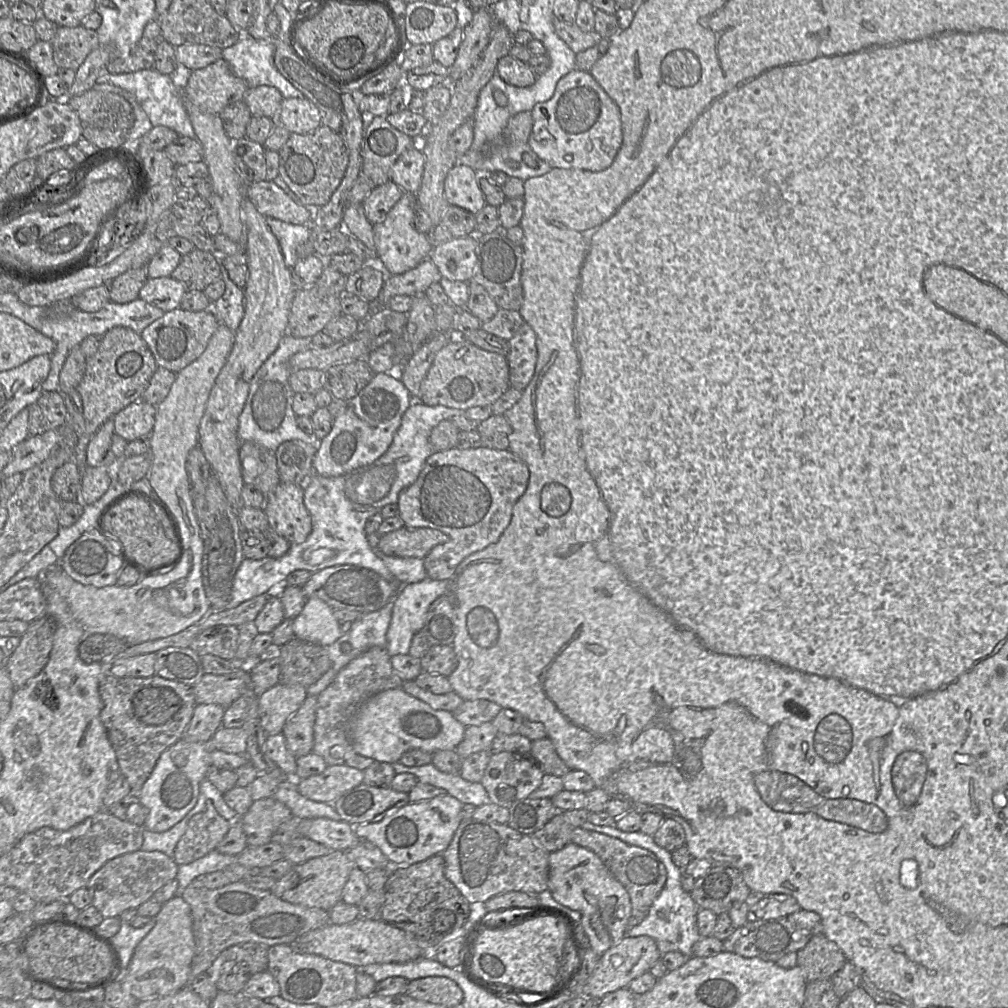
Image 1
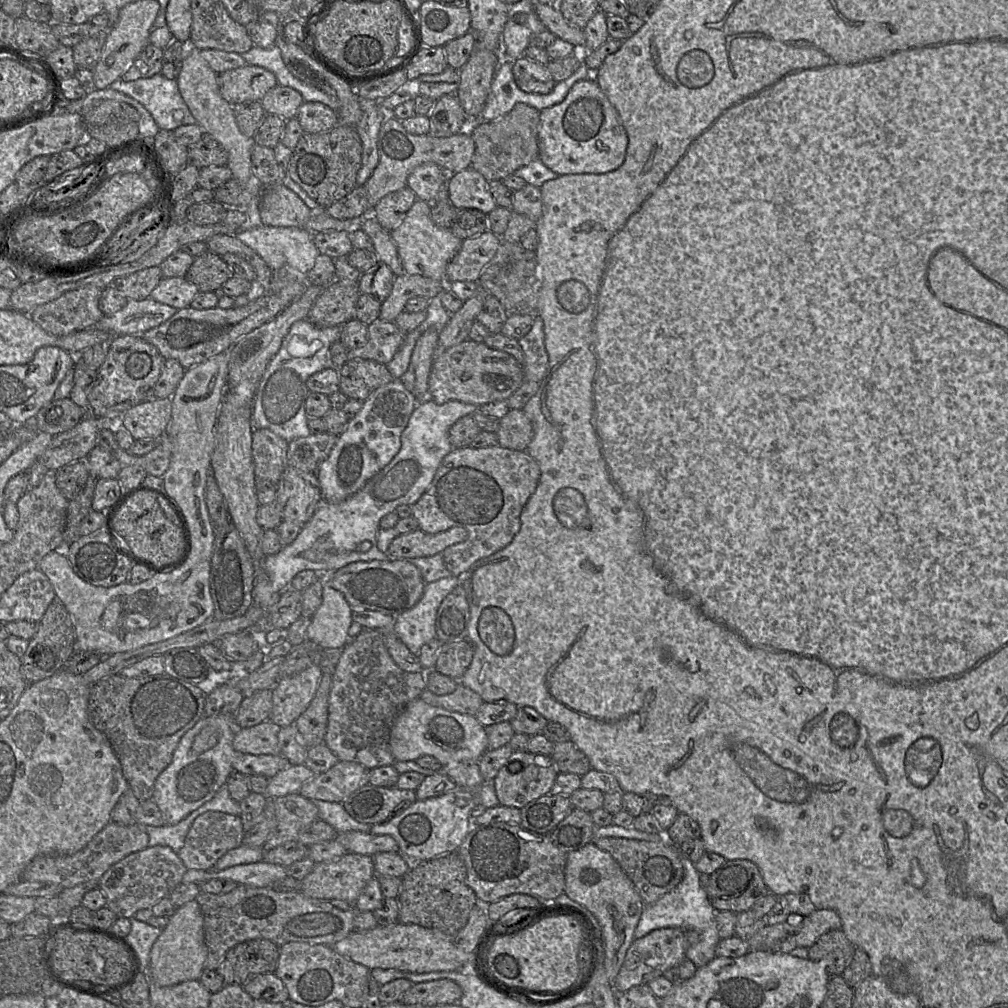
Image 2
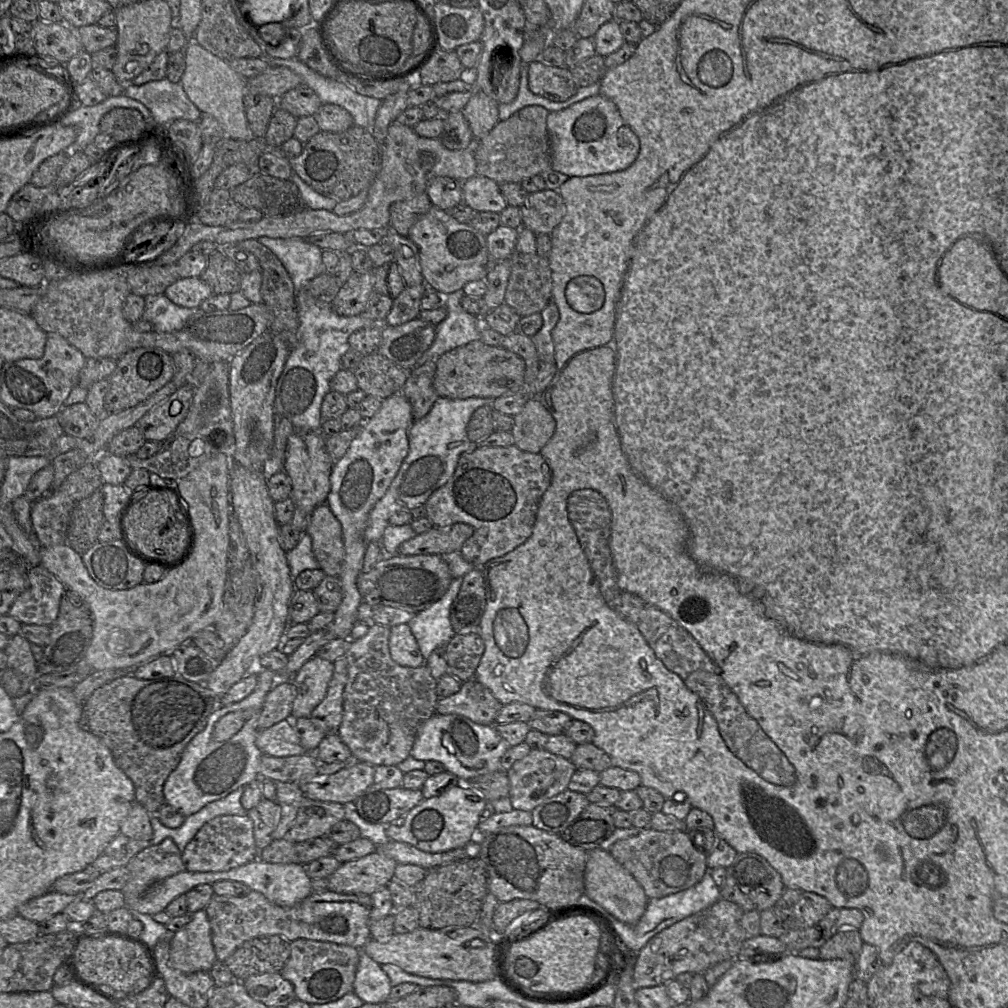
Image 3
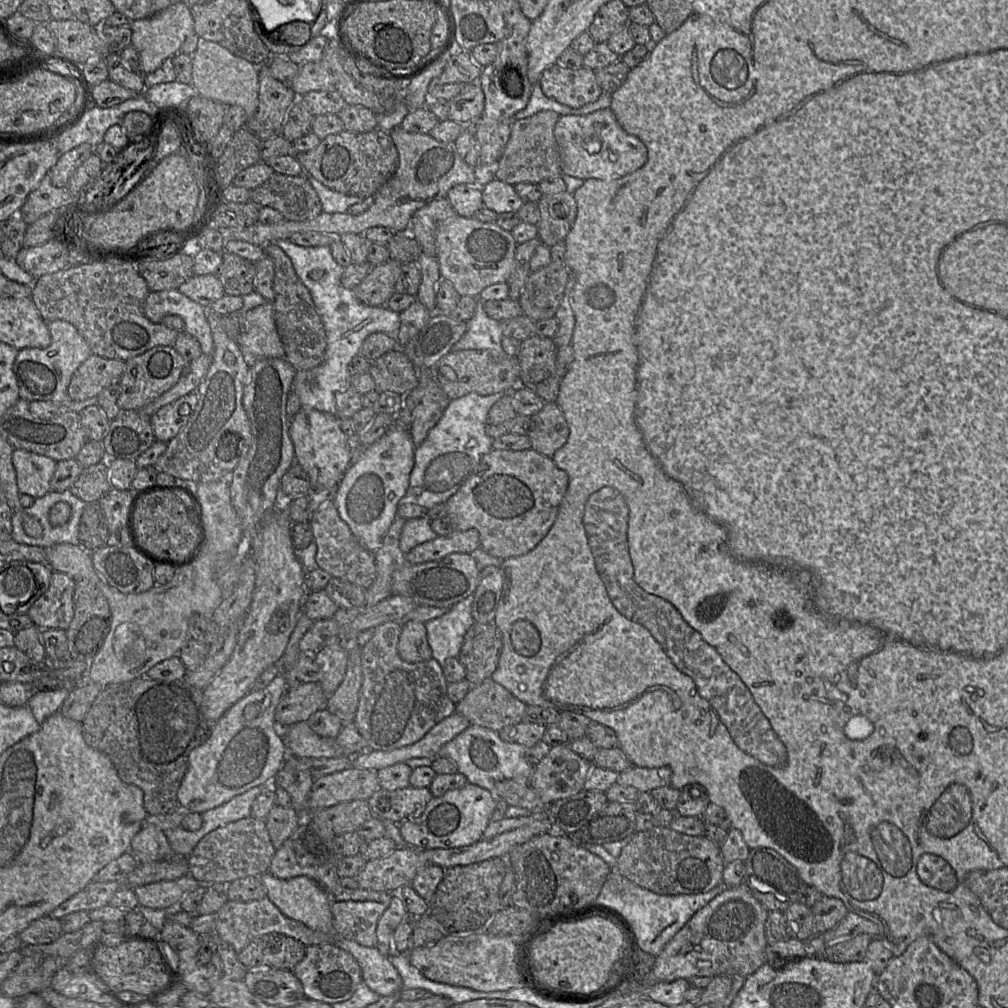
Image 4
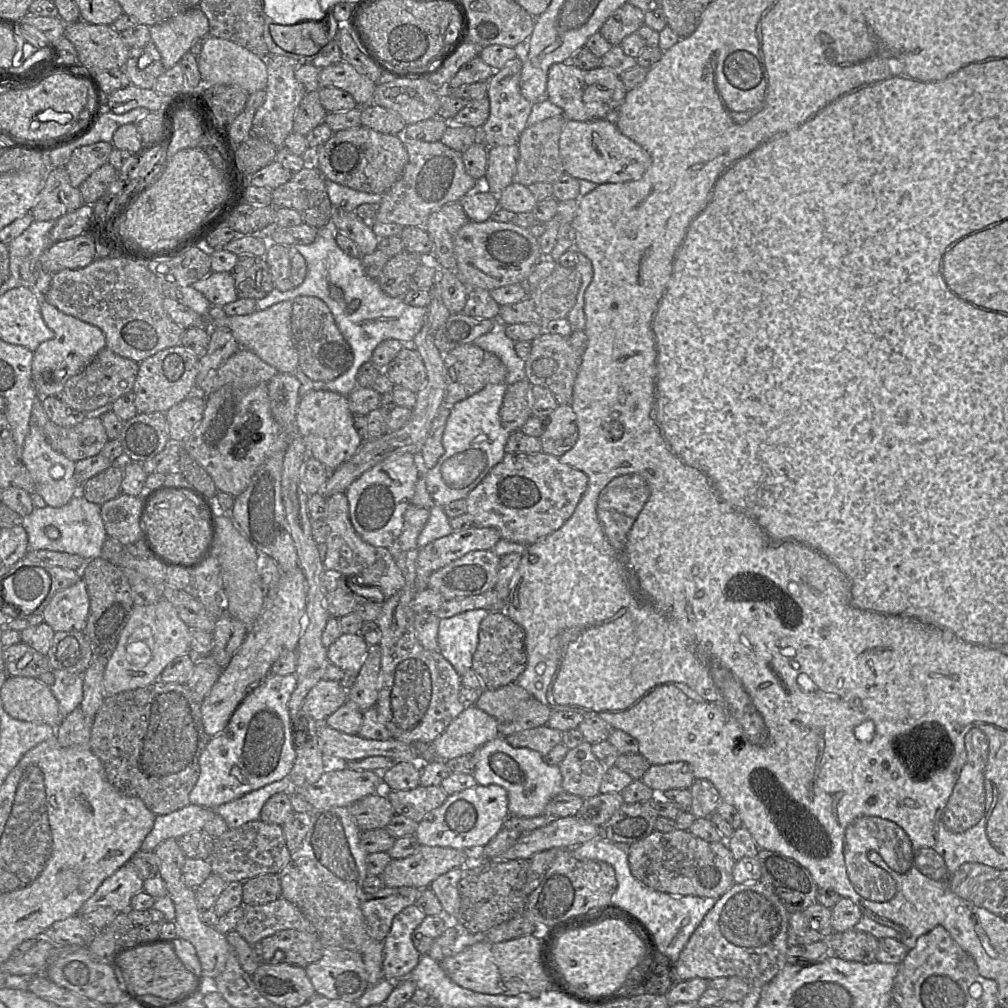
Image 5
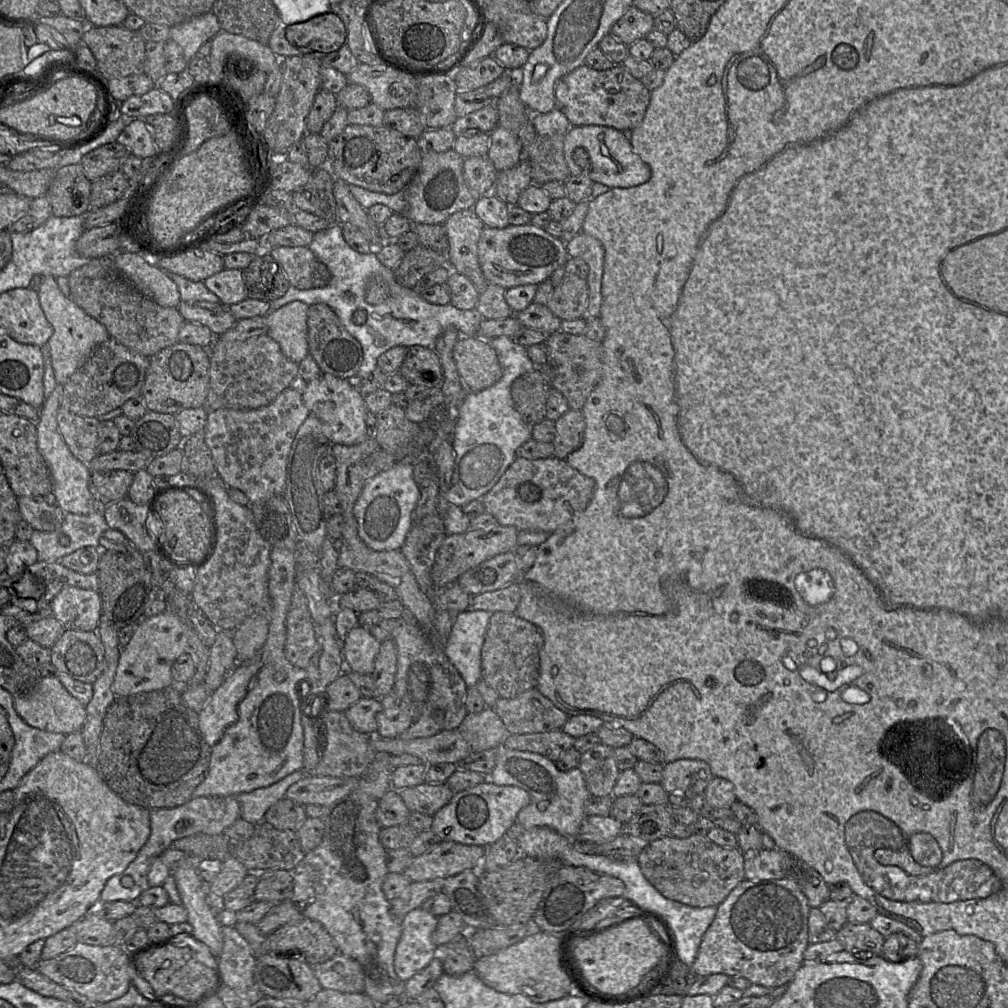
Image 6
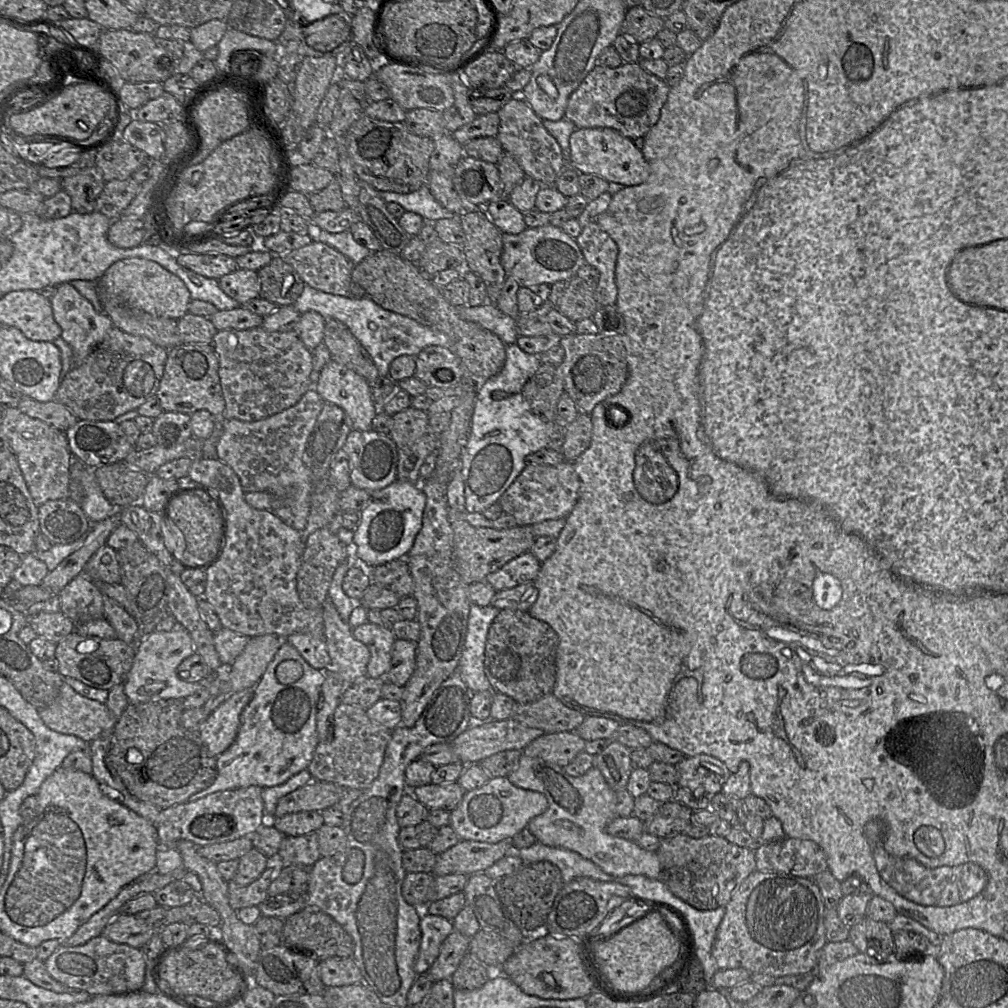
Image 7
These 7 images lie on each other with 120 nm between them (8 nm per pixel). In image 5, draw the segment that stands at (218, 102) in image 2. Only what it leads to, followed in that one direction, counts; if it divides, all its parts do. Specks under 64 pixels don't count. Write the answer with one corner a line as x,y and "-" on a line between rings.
209,37
197,56
198,68
204,87
215,85
239,86
252,94
258,90
265,90
267,85
266,59
262,59
249,50
222,38

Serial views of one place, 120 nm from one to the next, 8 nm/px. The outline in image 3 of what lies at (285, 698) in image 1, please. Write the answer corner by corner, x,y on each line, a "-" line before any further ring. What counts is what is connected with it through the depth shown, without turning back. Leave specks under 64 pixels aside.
312,657
293,675
291,682
297,688
291,720
309,717
314,708
325,698
334,672
334,663

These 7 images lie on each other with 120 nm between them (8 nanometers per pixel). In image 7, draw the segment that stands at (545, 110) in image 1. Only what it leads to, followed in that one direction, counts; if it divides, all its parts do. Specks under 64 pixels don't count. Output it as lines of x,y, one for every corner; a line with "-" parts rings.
581,128
570,136
570,158
581,174
602,177
625,187
644,183
649,177
649,165
641,151
642,139
631,140
611,128

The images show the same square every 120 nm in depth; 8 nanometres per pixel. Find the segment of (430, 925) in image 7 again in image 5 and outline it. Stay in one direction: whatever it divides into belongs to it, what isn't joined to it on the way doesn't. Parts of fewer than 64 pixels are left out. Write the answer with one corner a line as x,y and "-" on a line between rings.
412,905
393,919
390,932
384,940
384,979
397,983
408,978
419,963
421,954
413,945
412,934
425,917
425,913

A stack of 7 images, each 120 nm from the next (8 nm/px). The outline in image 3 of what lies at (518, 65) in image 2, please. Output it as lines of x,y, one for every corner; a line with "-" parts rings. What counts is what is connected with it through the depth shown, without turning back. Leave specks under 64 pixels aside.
537,61
528,65
528,86
532,93
555,102
569,99
578,89
569,68

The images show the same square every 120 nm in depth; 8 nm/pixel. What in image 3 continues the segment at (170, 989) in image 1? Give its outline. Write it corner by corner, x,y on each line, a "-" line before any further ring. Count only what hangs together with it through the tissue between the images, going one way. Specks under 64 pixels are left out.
202,909
192,913
189,923
173,934
170,943
169,965
177,971
193,973
210,971
216,960
210,923
205,909

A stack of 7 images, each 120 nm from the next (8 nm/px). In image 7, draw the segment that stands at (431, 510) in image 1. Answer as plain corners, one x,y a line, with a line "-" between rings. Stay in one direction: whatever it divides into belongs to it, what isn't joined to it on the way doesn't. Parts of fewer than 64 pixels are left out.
564,461
556,466
528,463
498,503
505,514
515,518
517,525
531,526
546,520
567,518
578,501
579,491
580,480
572,462

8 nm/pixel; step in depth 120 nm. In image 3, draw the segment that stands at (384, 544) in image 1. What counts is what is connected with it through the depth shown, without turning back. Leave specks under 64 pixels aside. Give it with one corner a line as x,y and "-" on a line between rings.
456,523
448,528
432,528
403,542
398,548
402,556
443,555
459,551
473,534
473,527
467,523

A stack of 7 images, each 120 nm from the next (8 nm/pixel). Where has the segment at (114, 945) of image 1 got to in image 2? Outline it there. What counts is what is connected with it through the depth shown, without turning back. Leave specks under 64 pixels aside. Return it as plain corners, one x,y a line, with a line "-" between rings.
130,918
131,931
126,937
119,937
126,946
133,966
133,973
141,971
147,977
147,967
150,960
150,951
162,930
146,922

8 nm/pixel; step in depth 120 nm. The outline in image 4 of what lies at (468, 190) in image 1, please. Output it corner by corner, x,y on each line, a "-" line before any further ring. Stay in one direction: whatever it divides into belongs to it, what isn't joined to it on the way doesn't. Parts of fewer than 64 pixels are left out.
497,179
490,180
482,190
484,207
500,214
517,212
524,204
514,186

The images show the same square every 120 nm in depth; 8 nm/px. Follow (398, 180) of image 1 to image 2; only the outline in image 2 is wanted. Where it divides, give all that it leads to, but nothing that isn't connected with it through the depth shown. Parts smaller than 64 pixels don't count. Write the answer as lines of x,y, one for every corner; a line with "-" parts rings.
425,163
416,167
407,179
407,187
414,192
418,199
424,200
427,203
432,203
436,198
440,188
447,181
448,189
448,178
449,175
453,174
442,170
436,164

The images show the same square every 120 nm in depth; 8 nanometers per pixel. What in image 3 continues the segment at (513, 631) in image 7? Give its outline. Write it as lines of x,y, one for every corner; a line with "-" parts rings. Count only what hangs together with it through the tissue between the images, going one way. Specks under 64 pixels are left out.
478,632
455,634
444,646
447,674
461,682
473,679
485,650

